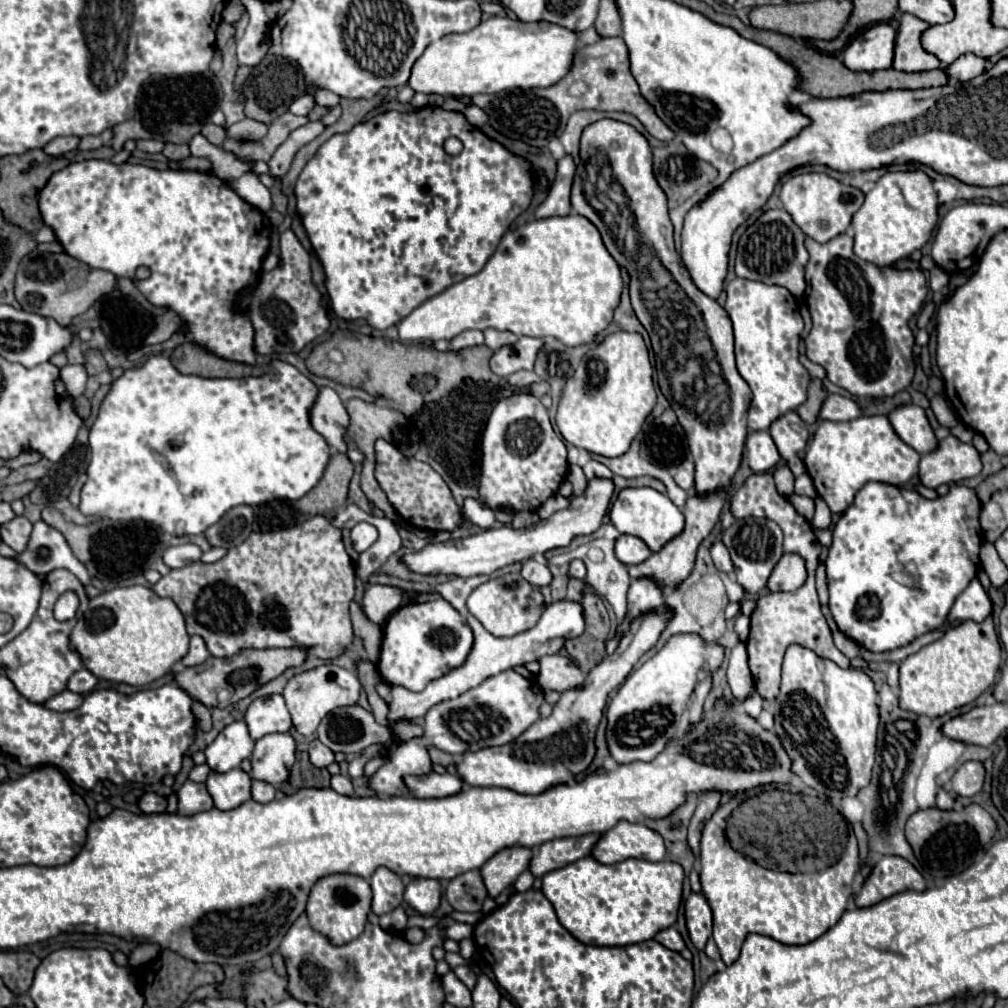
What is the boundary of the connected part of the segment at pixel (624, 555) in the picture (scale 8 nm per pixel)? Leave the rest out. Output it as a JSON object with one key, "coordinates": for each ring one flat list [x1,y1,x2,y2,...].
{"coordinates":[[621,535,615,541,615,555,625,565,637,565,637,563,643,563,651,555,651,551,639,537]]}

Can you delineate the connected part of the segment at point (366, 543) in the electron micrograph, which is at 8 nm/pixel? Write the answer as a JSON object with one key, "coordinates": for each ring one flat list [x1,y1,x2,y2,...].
{"coordinates":[[365,521,357,523,351,529,351,541,353,541,353,547,357,553,367,551,377,541,377,527,371,523,365,523]]}

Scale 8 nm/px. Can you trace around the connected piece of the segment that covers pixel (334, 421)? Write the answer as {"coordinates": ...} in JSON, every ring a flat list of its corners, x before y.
{"coordinates":[[319,389,319,397,311,409,311,425,315,425,315,431,325,437,331,449,339,453,349,449,349,443,345,441,345,431,349,429,349,413,333,389]]}

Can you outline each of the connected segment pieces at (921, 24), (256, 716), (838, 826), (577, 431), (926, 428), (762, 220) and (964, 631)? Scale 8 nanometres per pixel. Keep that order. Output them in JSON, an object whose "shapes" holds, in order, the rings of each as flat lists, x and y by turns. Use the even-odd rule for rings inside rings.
{"shapes":[[[903,13,899,27,897,27,897,43,895,43,895,55,893,55,893,69,897,71,929,71,929,69,939,69,941,61,931,55,925,53,919,37,921,33,929,27,929,23,917,19,915,15]],[[275,693,263,699,255,699,245,711,245,723,251,739,261,739,269,733,285,733,291,729,291,717,283,695]],[[763,785,745,791,743,795,735,797,735,801,737,801,735,809,733,803,727,801,713,813,709,823,705,823,699,855,701,887,713,911,713,939,719,947,725,965,737,961,741,945,749,933,767,935,785,945,803,945,821,937,829,927,833,927,839,921,839,917,847,909,847,901,853,893,851,883,855,873,859,871,857,841,851,835,851,825,829,803,829,799,819,795,817,791,795,785],[781,871,809,871,809,873,821,871,821,873,809,875,809,873,781,873]],[[615,331,603,337,595,349,583,355,579,367,573,377,567,379,563,389,555,417,563,439,597,455,623,455,655,407,657,395,651,377,653,367,649,351,639,333]],[[899,405,887,417,895,433,917,453,929,453,937,447,933,429,925,417,925,411,919,405]],[[783,209,765,211,739,239,735,273,743,279,761,281,767,285,781,285,789,289,793,297,803,297,805,291,805,265,809,261,809,253,803,245,805,233,793,223,791,215]],[[963,621,947,629,941,639,921,647,899,663,899,705,907,711,941,717,973,703,993,681,1001,663,1001,645,993,629,993,621]]]}

